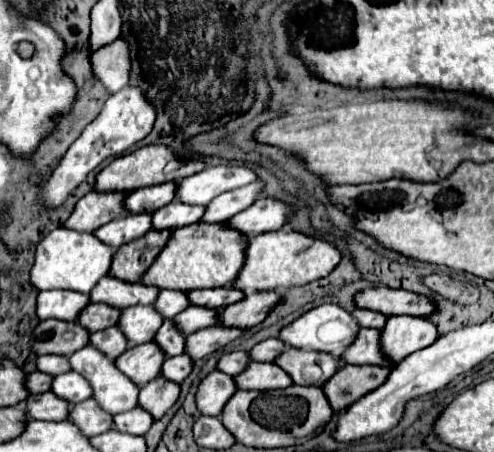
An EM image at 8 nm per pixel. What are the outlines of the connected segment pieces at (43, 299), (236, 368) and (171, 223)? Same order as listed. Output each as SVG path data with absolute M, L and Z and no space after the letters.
M51 290L39 292L37 296L37 314L41 320L77 320L83 306L91 302L89 294L75 294L73 290Z
M231 352L231 354L225 354L219 360L217 370L225 372L225 374L231 374L231 376L237 376L249 366L249 362L251 362L251 358L249 358L247 352Z
M173 200L171 204L159 208L157 212L153 212L153 228L155 230L177 230L189 224L195 224L203 218L203 210L205 206L187 206L179 200Z

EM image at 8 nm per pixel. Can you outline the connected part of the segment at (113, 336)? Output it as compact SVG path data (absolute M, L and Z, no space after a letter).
M111 326L107 330L99 330L99 332L91 334L89 344L99 348L109 358L119 358L119 354L123 354L129 348L129 342L127 342L125 334L119 330L119 326Z

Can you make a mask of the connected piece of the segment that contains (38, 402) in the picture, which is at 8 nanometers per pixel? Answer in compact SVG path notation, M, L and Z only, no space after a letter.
M43 392L27 398L27 416L33 420L67 420L71 404L57 394Z

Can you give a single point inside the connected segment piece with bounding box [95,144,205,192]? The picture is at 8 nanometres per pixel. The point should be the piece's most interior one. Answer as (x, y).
(144, 167)

